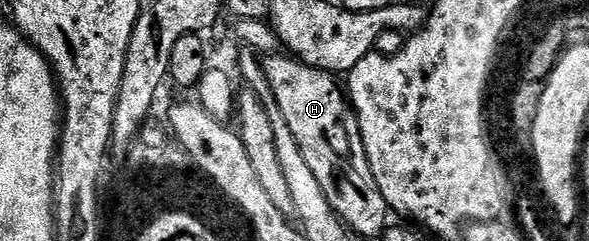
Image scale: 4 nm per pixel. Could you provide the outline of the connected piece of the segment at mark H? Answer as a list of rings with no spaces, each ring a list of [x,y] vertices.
[[[268,54],[262,60],[271,99],[285,117],[301,157],[305,157],[309,169],[313,169],[313,177],[321,181],[321,189],[335,192],[335,175],[342,170],[344,150],[348,145],[360,142],[359,118],[354,113],[348,92],[335,80],[338,78],[332,72],[310,67],[297,58],[279,54]]]

